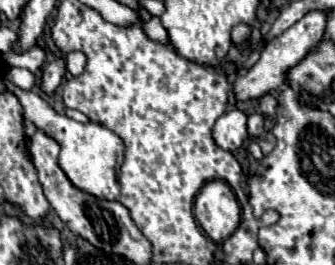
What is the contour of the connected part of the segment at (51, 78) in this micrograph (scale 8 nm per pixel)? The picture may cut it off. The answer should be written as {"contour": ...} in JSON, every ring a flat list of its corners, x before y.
{"contour":[[57,58,57,60,49,62,49,64,45,64,45,66,43,66,43,76,41,76,43,90,45,90,47,94,53,94,55,88,61,84,65,72,67,72,67,62,65,62,65,58]]}

